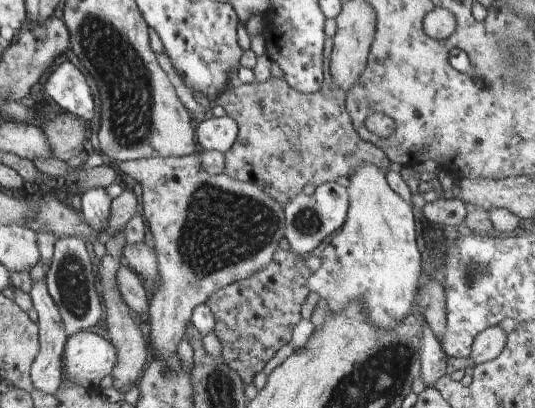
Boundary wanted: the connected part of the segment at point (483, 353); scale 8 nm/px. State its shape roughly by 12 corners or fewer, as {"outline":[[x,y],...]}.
{"outline":[[498,325],[479,332],[471,346],[475,365],[494,360],[507,343]]}

